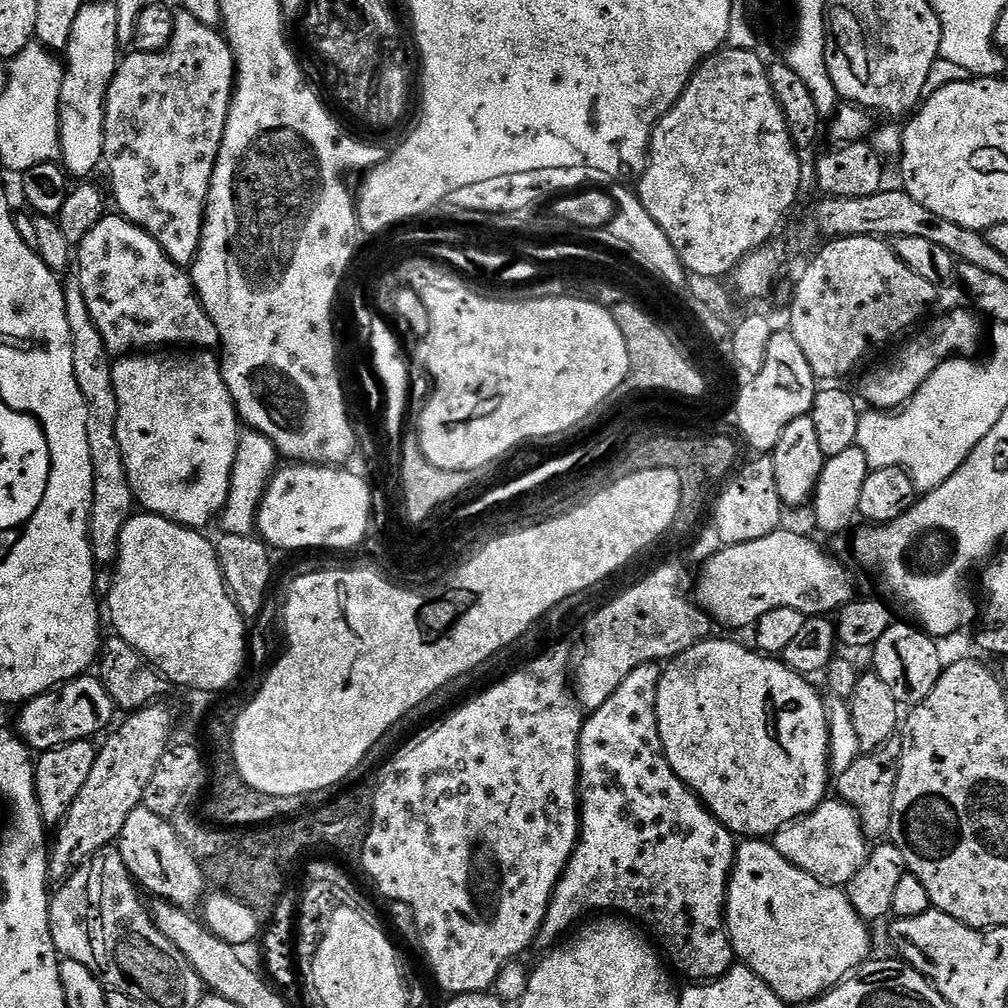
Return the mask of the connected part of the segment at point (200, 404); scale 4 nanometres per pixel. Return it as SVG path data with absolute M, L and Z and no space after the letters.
M188 350L185 356L160 356L164 354L128 354L117 359L112 366L114 390L118 398L118 442L122 450L124 465L128 471L128 481L132 487L132 494L137 505L140 504L145 513L153 516L165 516L176 524L183 524L186 528L203 529L203 524L214 521L221 515L227 504L228 492L231 489L232 471L234 470L235 454L238 450L239 438L242 433L242 421L236 412L230 390L220 372L219 359L208 350Z

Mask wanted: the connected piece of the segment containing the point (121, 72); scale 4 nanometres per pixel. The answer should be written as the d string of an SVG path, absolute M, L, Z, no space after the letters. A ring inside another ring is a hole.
M182 10L177 11L174 16L174 30L172 31L172 37L170 42L160 52L138 52L135 50L128 53L117 63L116 73L114 78L110 82L110 90L108 91L108 97L106 98L106 126L104 127L104 158L103 163L108 164L108 176L112 179L112 192L116 195L116 204L118 207L119 215L125 216L130 222L134 222L142 230L146 230L146 234L150 234L154 238L154 242L158 242L158 246L162 246L162 250L166 250L166 254L179 268L187 269L196 260L196 252L200 248L200 239L202 238L202 230L204 229L204 211L208 209L208 191L212 185L212 175L214 174L214 166L216 165L216 159L220 153L220 147L222 146L222 138L224 137L224 131L226 130L226 122L228 121L228 115L230 114L230 106L232 105L232 94L236 91L236 59L232 56L232 48L228 45L227 39L217 29L210 26L202 26L202 22L198 22L198 18L194 18L194 14L186 14Z

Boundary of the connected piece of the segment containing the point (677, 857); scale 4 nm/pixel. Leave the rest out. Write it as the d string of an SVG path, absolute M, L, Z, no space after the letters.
M659 663L638 666L638 670L634 670L629 674L626 682L622 682L622 686L618 686L618 690L614 690L614 694L610 694L610 698L606 698L606 702L602 702L602 706L595 708L584 721L582 734L580 735L580 837L575 850L572 851L572 857L569 858L568 864L564 867L564 872L560 875L560 880L556 884L552 901L546 910L544 924L540 928L538 940L541 945L543 943L548 944L547 946L555 945L557 943L556 936L562 935L575 920L582 919L587 912L608 912L604 914L625 912L626 915L633 916L633 918L628 917L633 921L641 920L641 922L636 922L643 925L653 937L656 935L660 939L661 945L659 944L659 947L662 949L663 955L670 961L670 964L670 959L672 959L673 965L671 964L671 967L673 969L676 967L682 975L689 976L689 981L707 982L716 980L719 976L724 976L734 967L732 944L728 941L724 923L724 902L728 899L728 879L732 877L732 864L736 860L738 844L734 839L733 832L704 807L703 802L696 797L695 792L687 784L682 783L676 777L670 762L666 758L662 738L658 730L658 714L656 713L661 671L662 668Z

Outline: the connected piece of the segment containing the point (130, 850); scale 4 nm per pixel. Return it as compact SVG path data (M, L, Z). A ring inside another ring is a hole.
M138 807L126 818L118 841L118 850L126 862L128 872L145 893L168 900L179 908L191 909L205 899L206 877L194 854L180 841L171 823L146 807ZM148 891L148 892L147 892Z

